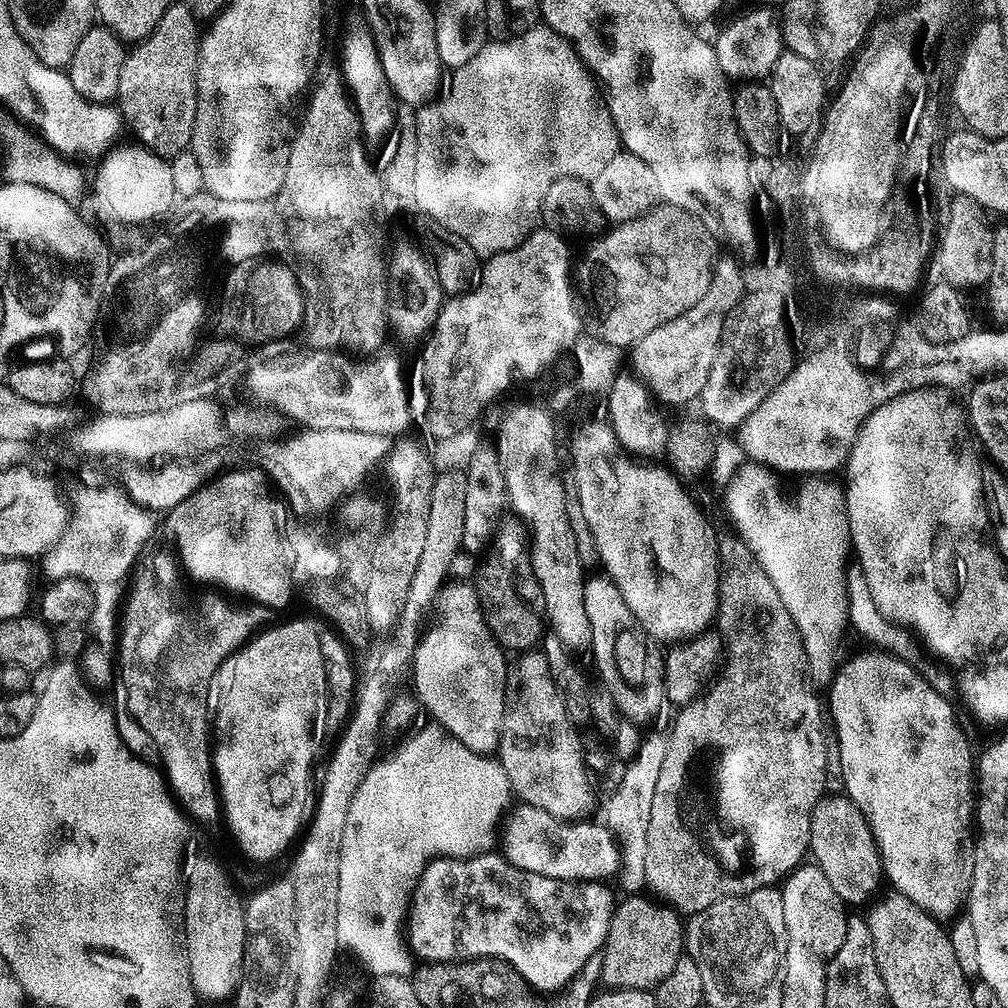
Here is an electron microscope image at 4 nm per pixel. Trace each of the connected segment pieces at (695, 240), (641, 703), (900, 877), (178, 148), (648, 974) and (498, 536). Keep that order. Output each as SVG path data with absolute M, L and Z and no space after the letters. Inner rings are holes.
M661 202L646 214L615 225L596 244L596 276L600 279L600 293L596 296L596 321L590 328L591 335L623 350L631 349L650 330L658 330L670 318L686 314L694 302L710 290L712 270L718 253L712 249L712 236L708 228L692 212L676 204Z
M599 574L584 581L584 601L586 602L586 618L590 618L590 630L592 631L592 647L590 657L596 663L596 672L600 675L599 683L606 691L614 696L616 709L625 721L636 726L644 726L644 723L660 708L661 697L643 696L642 691L627 684L618 672L618 665L614 656L614 644L618 630L633 623L630 610L626 602L622 602L622 594L618 594L618 586L608 579L607 575Z
M867 650L868 652L864 652L861 656L856 656L853 660L848 660L839 665L838 671L835 673L835 677L832 680L830 687L827 689L828 692L828 706L826 702L826 712L832 715L832 722L830 718L830 724L836 727L836 746L834 742L834 752L840 755L840 776L844 779L844 788L843 791L846 793L848 799L854 802L854 806L858 806L858 810L863 814L863 816L868 819L868 825L870 826L870 830L872 831L872 837L874 838L874 842L876 843L876 849L880 851L880 867L882 869L883 875L886 877L886 880L892 884L891 887L895 889L895 891L900 892L906 898L910 898L910 902L914 902L920 907L923 912L928 912L931 916L936 917L937 920L941 922L948 922L953 919L957 915L956 911L963 909L965 907L968 891L970 890L970 886L972 885L972 875L974 874L974 752L972 756L972 748L968 745L968 740L964 737L964 732L962 729L956 725L956 716L952 713L952 708L948 705L949 697L942 692L936 692L932 689L928 683L926 683L923 678L921 678L920 673L915 672L912 669L911 664L906 663L904 660L899 660L898 658L894 658L893 656L888 655L886 652L881 652L879 650Z
M173 2L158 18L158 26L146 39L139 41L136 48L127 53L122 62L122 75L118 78L118 111L123 123L132 127L137 141L155 156L171 158L189 151L194 122L196 121L196 59L200 56L198 17L182 2Z
M628 894L623 898L625 900L621 904L619 901L612 910L610 930L601 951L602 970L599 983L608 990L613 988L654 990L660 985L662 978L666 978L666 974L674 970L674 962L678 962L678 958L685 951L686 928L682 923L681 913L644 894Z
M519 523L516 524L502 526L500 524L495 529L494 544L496 540L496 549L485 558L484 565L482 563L479 565L474 576L474 587L476 595L480 597L480 608L484 612L484 624L492 631L493 638L500 643L501 648L509 653L523 654L535 649L541 643L542 633L546 628L546 617L542 611L544 607L542 590L538 586L536 575L532 573L530 552L526 547L526 532Z

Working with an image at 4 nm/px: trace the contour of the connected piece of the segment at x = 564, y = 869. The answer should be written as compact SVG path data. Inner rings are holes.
M517 803L512 817L503 821L504 849L502 855L514 866L527 872L542 874L555 880L595 880L607 881L618 870L618 849L616 840L603 823L573 822L554 818L546 810L538 810L538 806Z

